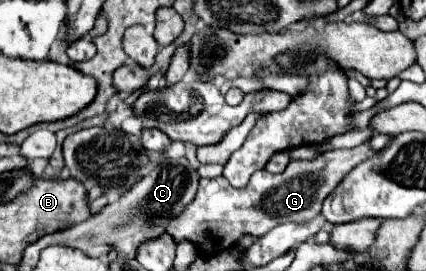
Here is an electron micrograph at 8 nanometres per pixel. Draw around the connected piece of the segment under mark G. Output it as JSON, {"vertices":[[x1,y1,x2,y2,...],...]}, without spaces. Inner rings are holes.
{"vertices":[[367,140,349,150,323,152,313,160,291,160,281,174,269,174,265,170,255,172,247,188,241,190,231,188,225,176,201,178,195,200,187,204,187,208,183,208,183,212,175,216,171,224,167,224,167,232,175,238,175,242,191,240,199,250,203,250,199,244,207,234,229,238,235,244,243,234,253,234,259,238,277,224,307,224,307,220,313,220,321,212,321,202,337,188,343,176,373,154,375,150,371,148,371,140]]}

